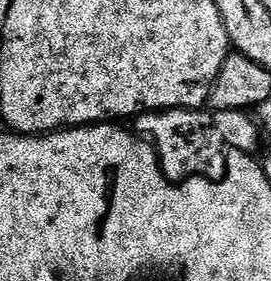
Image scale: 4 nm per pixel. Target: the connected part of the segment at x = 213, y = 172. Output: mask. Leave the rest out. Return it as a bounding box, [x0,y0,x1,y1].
[134,109,227,184]

